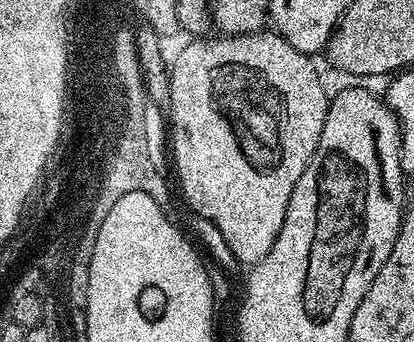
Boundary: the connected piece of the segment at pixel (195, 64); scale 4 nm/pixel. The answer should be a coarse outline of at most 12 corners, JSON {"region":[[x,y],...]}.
{"region":[[264,28],[170,63],[183,198],[256,266],[313,160],[320,67]]}

